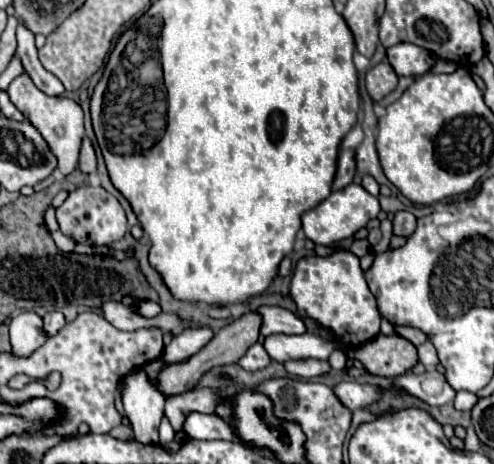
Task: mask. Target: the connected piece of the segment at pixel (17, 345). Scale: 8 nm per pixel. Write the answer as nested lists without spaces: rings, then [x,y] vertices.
[[[20,312],[10,322],[10,344],[12,354],[20,358],[32,356],[44,342],[48,334],[44,334],[42,318],[36,312]]]

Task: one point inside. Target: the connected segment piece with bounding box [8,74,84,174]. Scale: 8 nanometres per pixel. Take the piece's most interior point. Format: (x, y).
(59, 120)

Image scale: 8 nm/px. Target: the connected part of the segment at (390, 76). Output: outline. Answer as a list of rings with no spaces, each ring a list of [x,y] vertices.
[[[382,60],[366,74],[366,90],[374,102],[380,102],[386,94],[390,94],[398,84],[398,76],[388,64],[388,60]]]

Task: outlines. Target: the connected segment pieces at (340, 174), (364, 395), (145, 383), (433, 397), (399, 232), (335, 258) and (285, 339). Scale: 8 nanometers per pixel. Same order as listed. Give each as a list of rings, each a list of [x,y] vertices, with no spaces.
[[[342,150],[340,158],[338,158],[338,172],[336,172],[332,188],[342,190],[344,186],[348,186],[352,182],[354,174],[356,174],[356,152],[354,150]]]
[[[343,381],[334,386],[334,394],[348,410],[368,408],[380,400],[382,390],[372,384],[358,384],[356,381]]]
[[[142,368],[130,370],[122,384],[122,406],[136,440],[142,444],[158,444],[158,424],[166,400],[164,394]]]
[[[436,370],[424,372],[420,376],[412,372],[396,376],[392,380],[392,388],[398,388],[410,396],[416,396],[430,406],[442,406],[446,402],[452,402],[456,396],[456,392],[450,388],[446,378]]]
[[[396,212],[392,220],[392,234],[394,236],[410,236],[416,230],[416,218],[410,212]]]
[[[348,250],[334,252],[326,258],[302,258],[294,270],[290,296],[298,306],[298,316],[310,316],[322,326],[328,326],[336,334],[336,338],[352,350],[380,334],[380,312],[376,298],[366,284],[358,256]]]
[[[272,334],[264,342],[266,352],[276,362],[286,360],[328,360],[334,346],[332,342],[316,336],[316,334],[300,334],[300,336],[288,336],[288,334]]]

